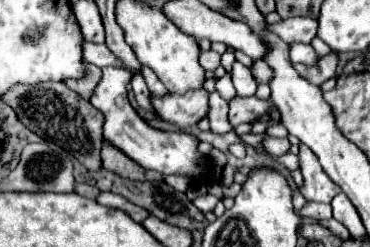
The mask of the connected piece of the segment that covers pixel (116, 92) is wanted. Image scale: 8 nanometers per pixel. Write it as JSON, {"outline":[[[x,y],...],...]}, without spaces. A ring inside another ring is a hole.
{"outline":[[[104,68],[102,80],[90,98],[90,102],[106,116],[104,122],[106,142],[110,142],[114,148],[124,152],[130,160],[134,160],[138,166],[146,170],[156,170],[162,176],[170,176],[170,174],[186,176],[190,184],[210,184],[212,164],[208,156],[198,152],[200,140],[188,132],[166,132],[146,124],[146,120],[142,120],[128,102],[128,90],[126,90],[128,78],[132,78],[132,74],[126,70]]]}

